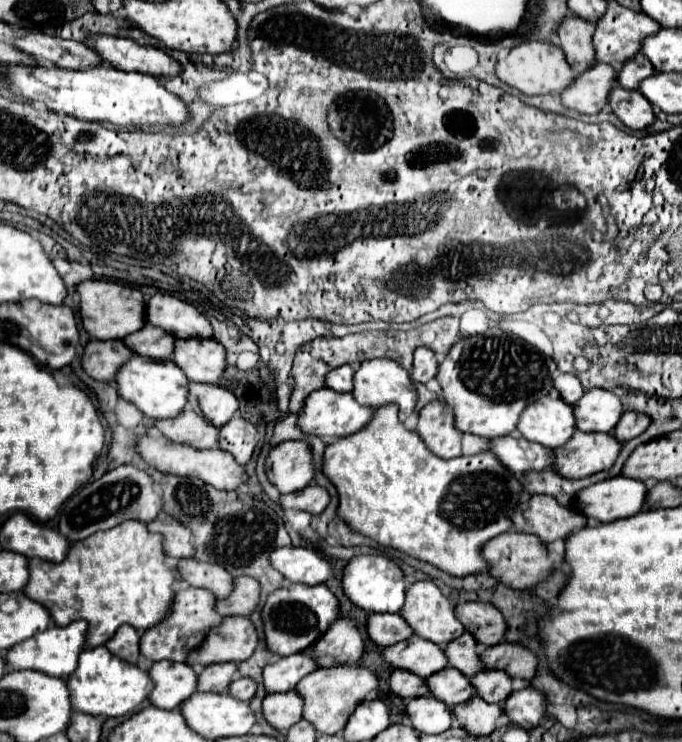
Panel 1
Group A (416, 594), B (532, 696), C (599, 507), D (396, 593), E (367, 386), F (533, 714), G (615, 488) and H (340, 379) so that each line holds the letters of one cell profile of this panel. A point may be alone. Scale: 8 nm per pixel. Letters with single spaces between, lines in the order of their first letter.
A
B F
C G
D
E
H

